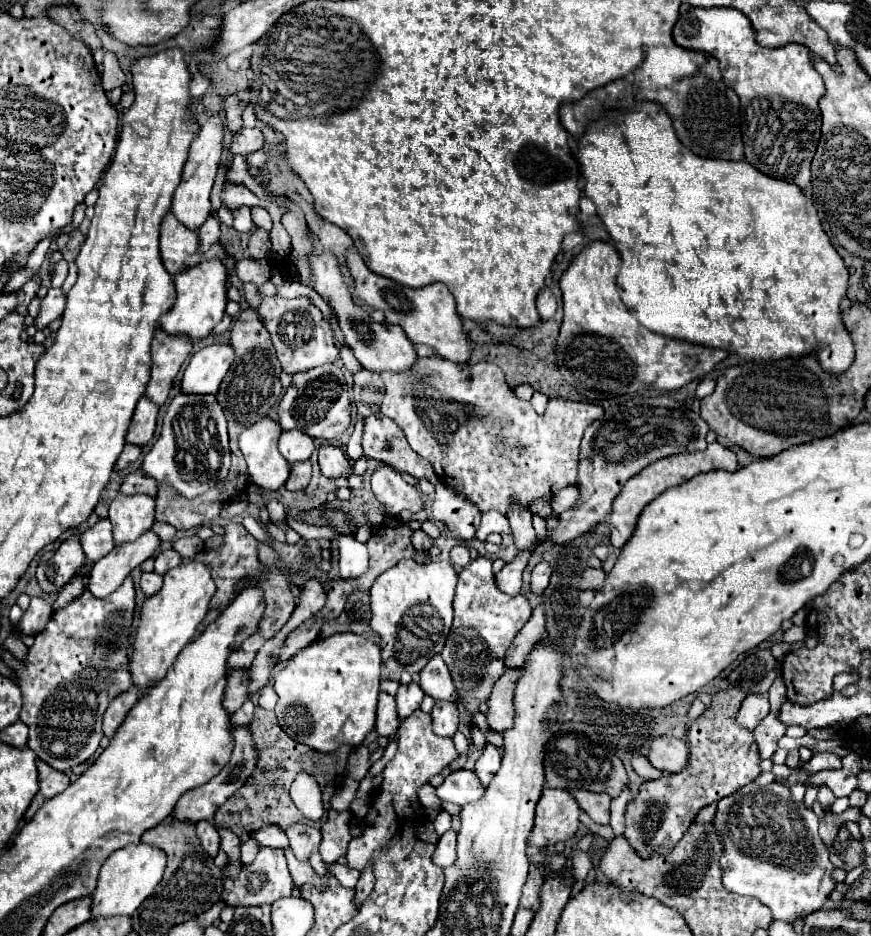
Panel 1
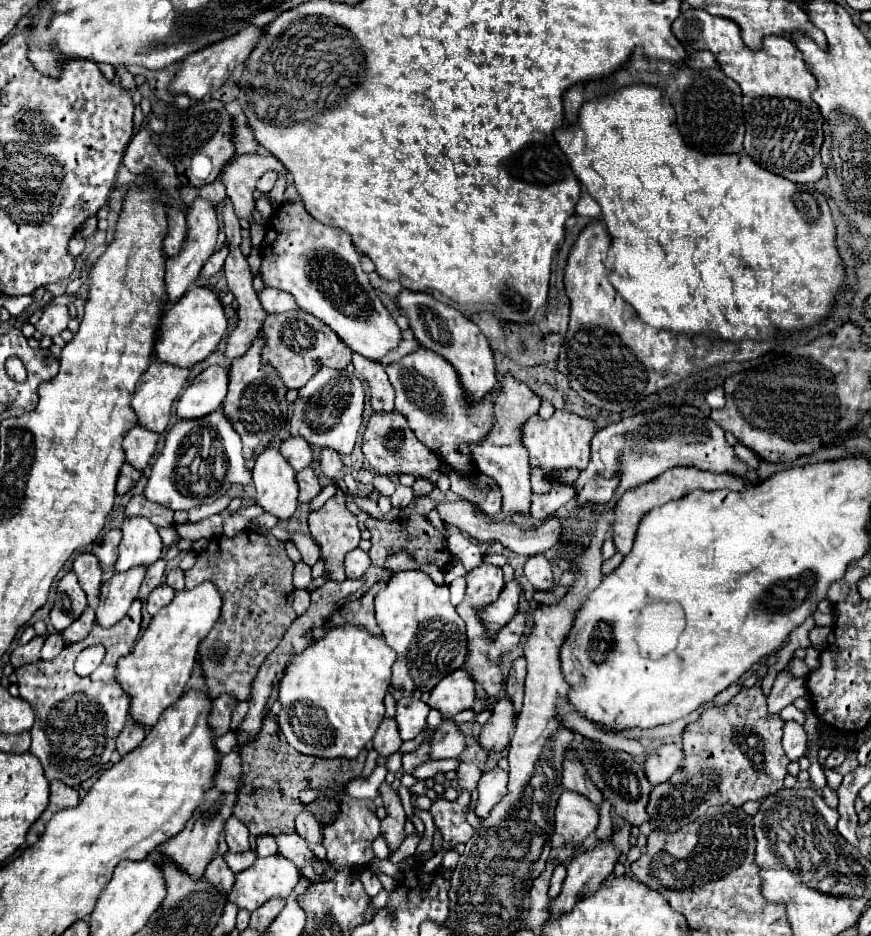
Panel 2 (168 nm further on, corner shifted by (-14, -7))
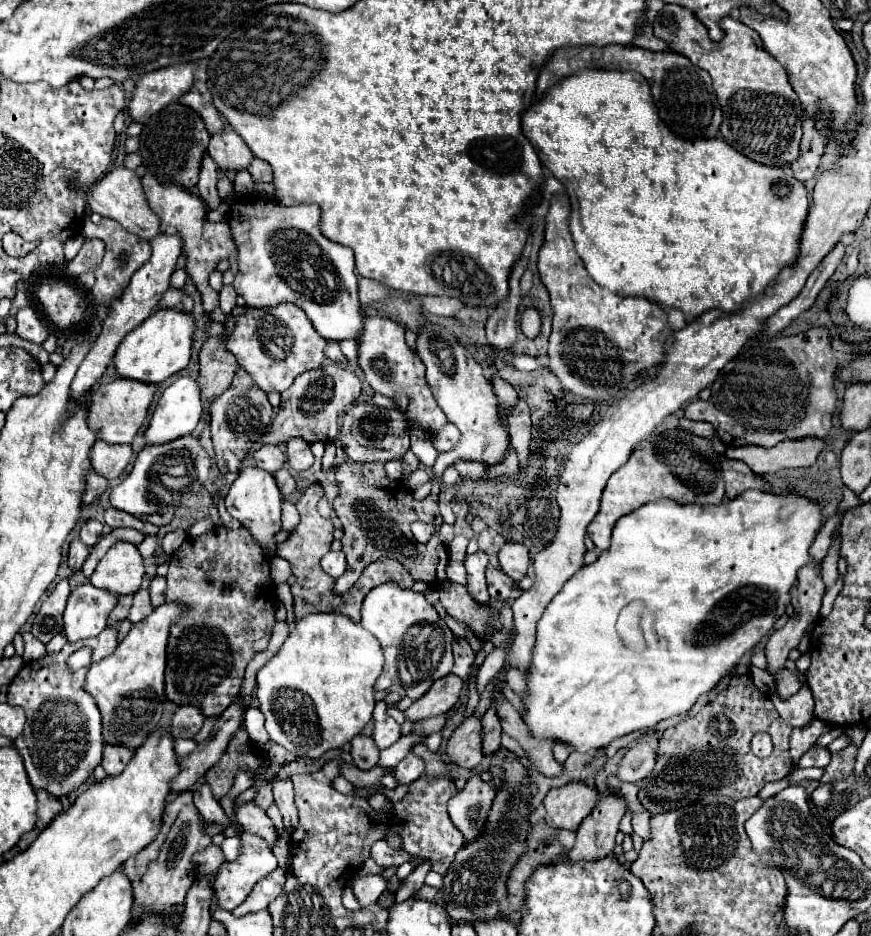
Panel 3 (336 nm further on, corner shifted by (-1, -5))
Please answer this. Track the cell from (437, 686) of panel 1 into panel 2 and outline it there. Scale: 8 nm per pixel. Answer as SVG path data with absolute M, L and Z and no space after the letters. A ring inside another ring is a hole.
M459 668L455 670L455 674L443 678L443 682L435 686L435 690L431 690L431 698L427 704L431 708L437 708L443 716L455 716L463 710L473 708L473 702L475 702L473 680L467 674L467 670Z

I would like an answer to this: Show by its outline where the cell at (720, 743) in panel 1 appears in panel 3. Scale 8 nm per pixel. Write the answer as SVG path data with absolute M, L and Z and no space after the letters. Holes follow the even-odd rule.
M742 674L740 678L730 680L730 684L708 706L704 706L692 720L684 720L664 730L656 748L658 756L656 756L654 772L646 776L646 780L642 782L638 798L650 814L662 814L672 808L682 808L688 804L688 800L696 800L702 794L718 794L734 800L758 796L758 792L764 788L766 782L782 780L792 772L792 760L788 754L790 734L792 734L792 726L780 718L768 694L760 692L748 674ZM758 732L766 732L772 738L774 750L768 758L756 758L750 750L750 740Z

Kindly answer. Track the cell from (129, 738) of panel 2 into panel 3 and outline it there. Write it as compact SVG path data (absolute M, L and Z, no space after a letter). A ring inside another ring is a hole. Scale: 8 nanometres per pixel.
M106 746L102 758L102 768L106 770L106 776L118 776L130 762L132 754L134 752L124 746Z

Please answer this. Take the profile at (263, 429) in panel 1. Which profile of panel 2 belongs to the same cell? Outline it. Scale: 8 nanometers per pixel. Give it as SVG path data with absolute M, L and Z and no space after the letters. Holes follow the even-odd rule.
M269 444L265 450L259 454L253 466L253 484L257 488L257 504L265 508L265 512L285 520L289 518L295 508L297 508L297 480L295 480L295 470L291 470L291 464L283 454L279 454L279 448Z

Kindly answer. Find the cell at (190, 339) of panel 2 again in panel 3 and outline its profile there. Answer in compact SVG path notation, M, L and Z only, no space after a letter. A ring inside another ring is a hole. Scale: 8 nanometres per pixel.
M156 310L148 320L144 320L138 328L134 328L134 332L130 332L122 340L114 354L112 368L120 378L130 378L146 384L160 384L188 366L192 334L194 334L192 314L178 310Z

